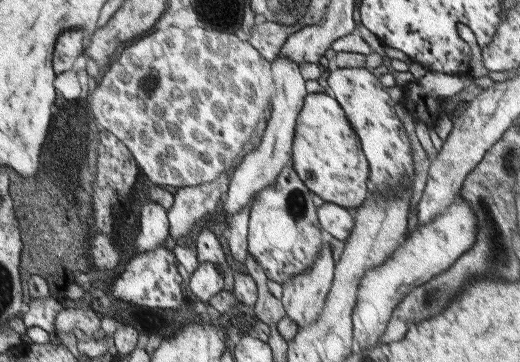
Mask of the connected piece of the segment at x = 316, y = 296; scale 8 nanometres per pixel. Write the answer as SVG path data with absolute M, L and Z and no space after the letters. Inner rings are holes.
M325 243L309 271L292 276L281 284L281 302L286 316L297 323L299 328L318 320L334 279L334 271L335 260L331 247Z

